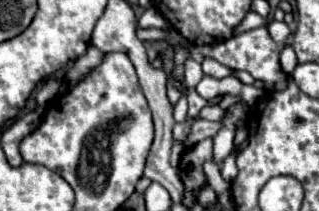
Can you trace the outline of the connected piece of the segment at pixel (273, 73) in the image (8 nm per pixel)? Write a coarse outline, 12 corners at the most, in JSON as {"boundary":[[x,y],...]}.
{"boundary":[[267,26],[231,40],[193,46],[191,58],[211,56],[247,70],[265,90],[287,88]]}

